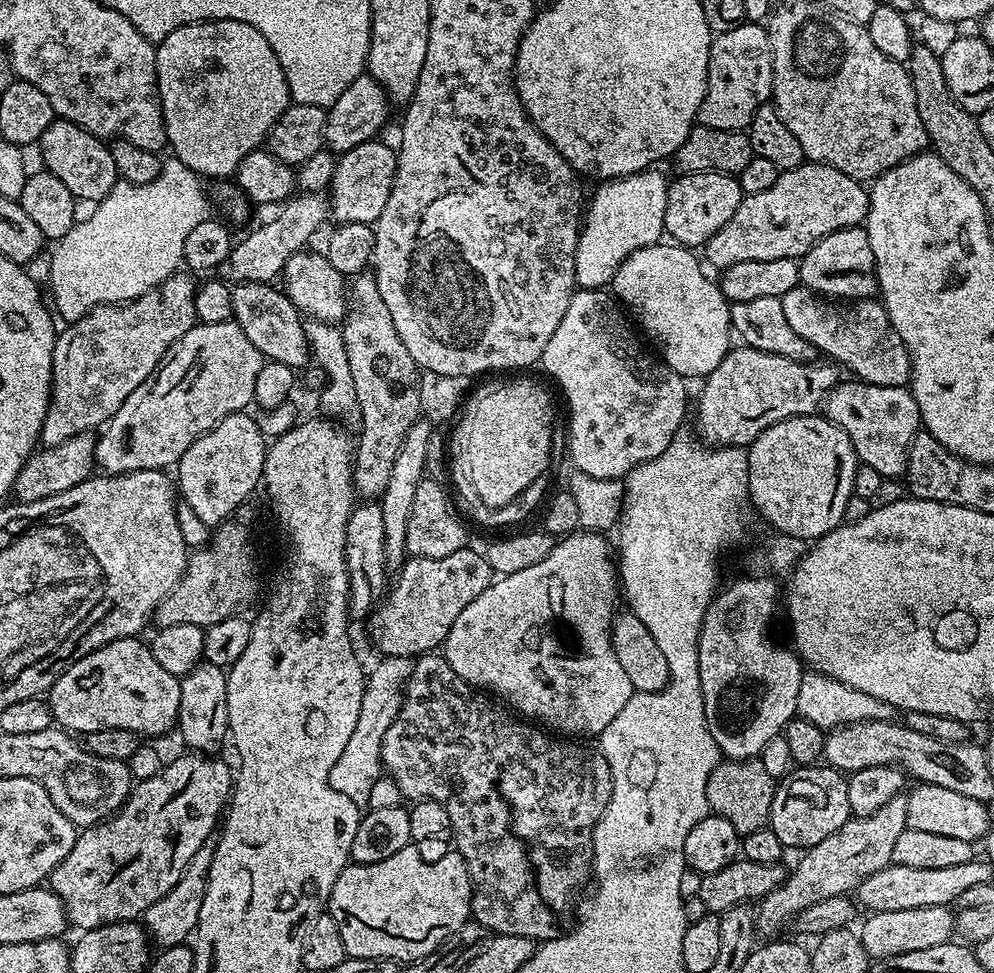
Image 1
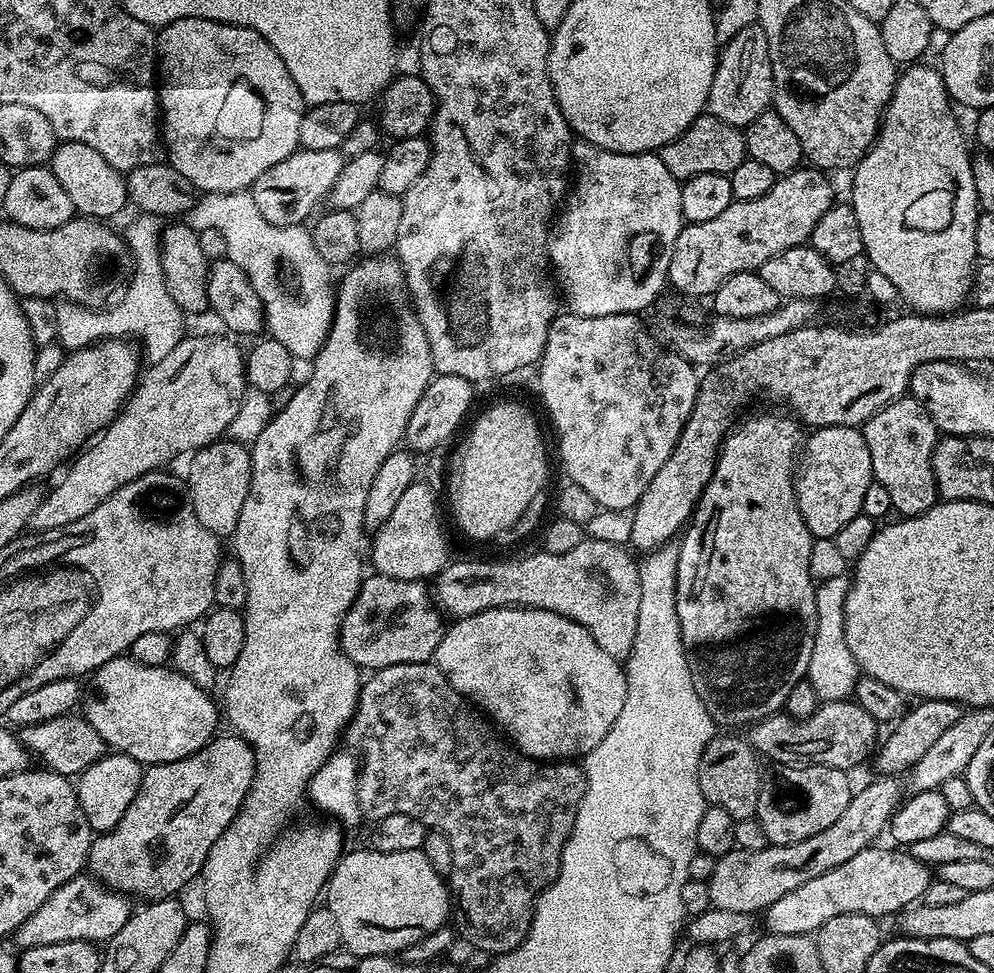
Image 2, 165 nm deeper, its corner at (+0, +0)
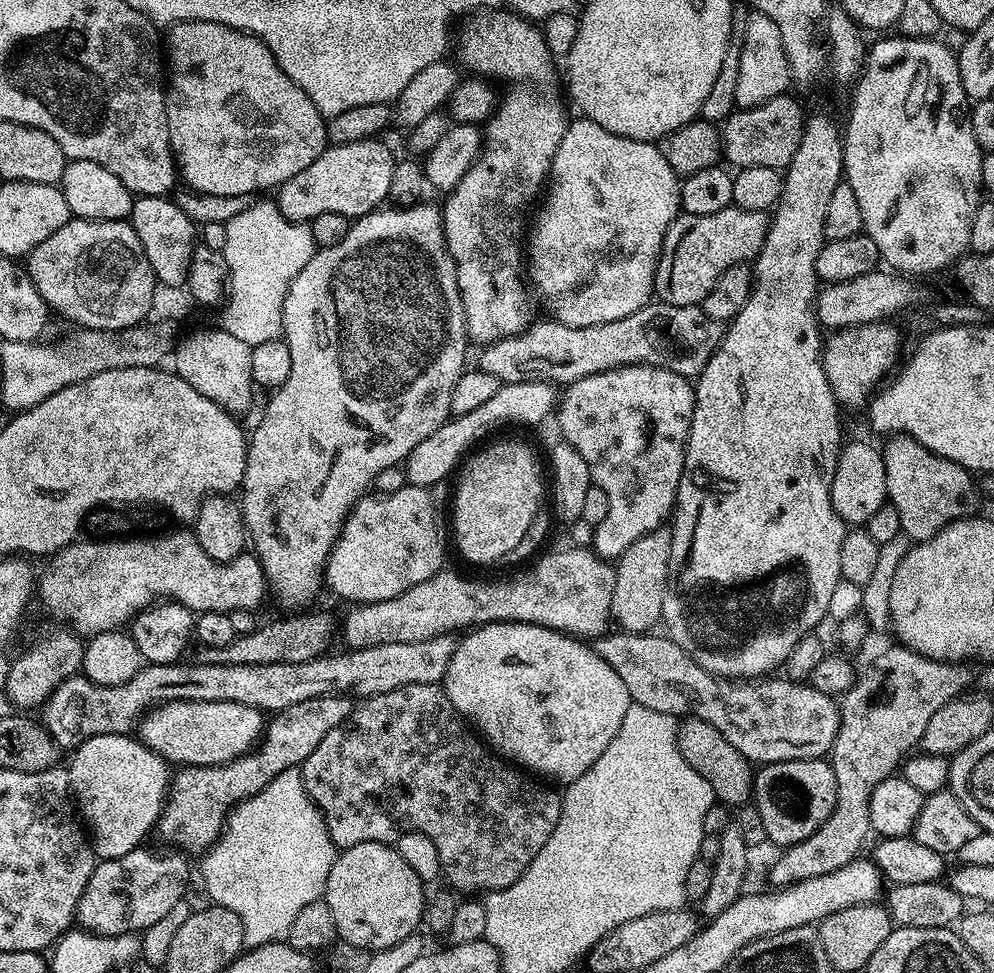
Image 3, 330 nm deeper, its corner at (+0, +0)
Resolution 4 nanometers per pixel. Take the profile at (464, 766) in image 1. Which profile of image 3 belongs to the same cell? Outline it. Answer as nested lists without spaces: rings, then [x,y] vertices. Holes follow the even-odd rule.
[[[411,684],[410,686],[402,686],[398,690],[390,690],[386,694],[361,699],[353,707],[348,717],[338,726],[334,726],[334,730],[330,730],[330,734],[326,734],[326,738],[322,738],[322,742],[318,742],[314,754],[310,754],[310,758],[304,760],[302,775],[304,789],[308,791],[308,797],[319,806],[320,813],[324,815],[328,833],[332,841],[335,842],[337,849],[343,850],[371,840],[379,844],[395,845],[396,840],[402,838],[402,834],[421,832],[426,834],[426,838],[430,838],[430,842],[434,842],[434,847],[438,849],[438,862],[440,863],[443,879],[460,894],[497,892],[514,882],[518,882],[518,878],[530,867],[534,858],[538,858],[538,850],[542,850],[542,846],[546,846],[546,842],[550,842],[550,834],[554,834],[554,826],[558,826],[558,818],[560,817],[561,793],[559,791],[555,792],[552,788],[547,788],[547,786],[552,786],[525,774],[519,767],[501,759],[469,727],[464,717],[452,707],[448,695],[440,684]]]

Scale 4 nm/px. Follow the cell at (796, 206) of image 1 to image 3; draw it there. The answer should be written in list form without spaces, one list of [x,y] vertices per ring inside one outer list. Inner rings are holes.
[[[735,206],[718,210],[718,214],[684,212],[677,216],[664,235],[664,248],[656,266],[655,295],[663,303],[674,306],[703,305],[706,294],[714,290],[714,282],[718,282],[730,266],[755,261],[764,245],[769,223],[769,213]]]

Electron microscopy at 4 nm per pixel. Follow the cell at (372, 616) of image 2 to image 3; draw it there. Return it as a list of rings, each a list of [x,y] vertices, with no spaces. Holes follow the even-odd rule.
[[[328,612],[308,614],[290,614],[286,620],[276,620],[273,624],[261,623],[250,634],[237,636],[226,646],[221,648],[204,648],[198,656],[201,664],[233,664],[246,666],[247,664],[277,664],[278,662],[310,662],[325,655],[332,644],[332,635],[337,635],[338,624],[332,621]]]

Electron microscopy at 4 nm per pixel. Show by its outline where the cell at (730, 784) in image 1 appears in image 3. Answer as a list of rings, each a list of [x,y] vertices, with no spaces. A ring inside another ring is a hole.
[[[693,715],[681,719],[676,729],[676,741],[682,758],[686,758],[688,765],[698,770],[698,774],[702,774],[706,782],[710,782],[712,795],[719,803],[725,806],[743,806],[753,799],[753,761],[747,760],[741,752],[734,750],[734,746],[730,746],[730,742],[722,738],[722,733],[710,726],[710,722]]]

